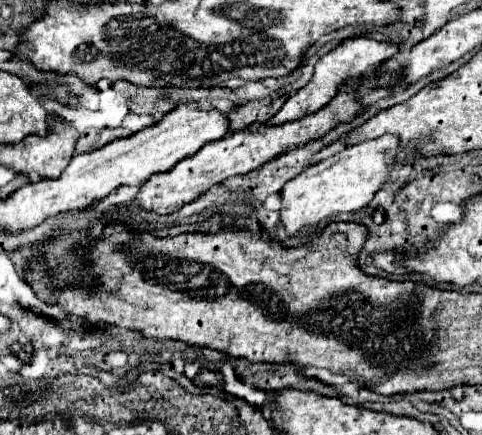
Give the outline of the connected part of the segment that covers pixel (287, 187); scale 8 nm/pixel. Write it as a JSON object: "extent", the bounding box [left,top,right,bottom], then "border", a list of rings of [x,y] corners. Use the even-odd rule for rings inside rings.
{"extent":[281,135,397,235],"border":[[[381,135],[371,141],[363,141],[351,147],[345,147],[341,153],[319,161],[307,169],[303,169],[295,179],[283,185],[281,193],[281,223],[287,235],[295,235],[305,227],[315,227],[323,219],[337,215],[341,211],[359,211],[363,209],[377,189],[387,181],[389,165],[395,161],[397,155],[397,141],[395,135]]]}

